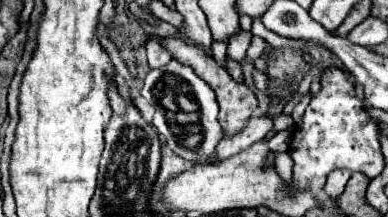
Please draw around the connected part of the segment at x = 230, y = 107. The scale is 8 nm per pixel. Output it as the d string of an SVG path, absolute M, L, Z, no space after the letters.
M160 38L160 44L170 52L170 56L172 56L174 60L178 60L178 62L190 66L190 68L216 92L216 102L218 102L218 106L220 106L218 122L220 122L220 126L224 128L224 134L226 134L226 136L236 134L238 130L242 130L242 128L248 124L252 112L258 108L258 100L256 100L254 92L252 92L246 84L240 84L240 82L232 80L230 74L226 72L226 68L222 68L220 64L216 64L216 60L210 58L202 48L190 46L190 44L186 44L184 40L180 40L180 38Z

